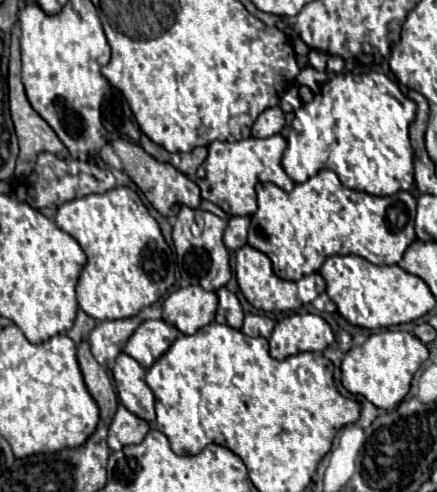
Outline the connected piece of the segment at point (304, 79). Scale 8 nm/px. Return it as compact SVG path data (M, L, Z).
M309 65L302 68L296 78L296 82L299 85L308 86L313 93L315 93L315 86L323 84L325 80L327 80L327 74L323 74L323 72L317 72L317 70Z

